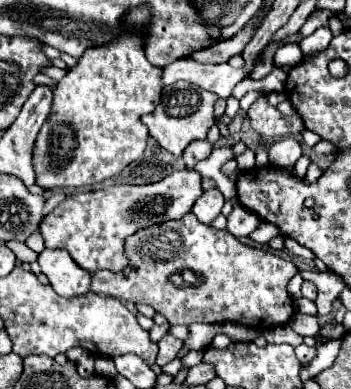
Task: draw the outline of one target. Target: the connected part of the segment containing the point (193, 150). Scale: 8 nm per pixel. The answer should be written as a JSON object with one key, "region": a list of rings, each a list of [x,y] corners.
{"region":[[[204,139],[204,141],[192,141],[186,149],[184,149],[184,161],[186,161],[186,167],[188,169],[194,169],[194,165],[198,163],[198,161],[202,161],[202,159],[208,159],[208,155],[210,155],[210,151],[212,151],[212,145]]]}

